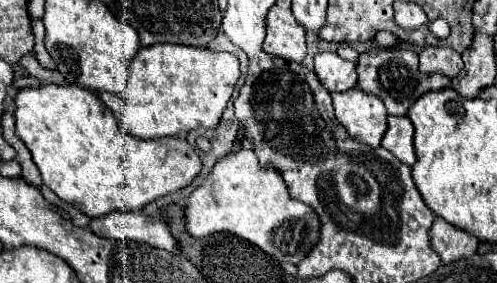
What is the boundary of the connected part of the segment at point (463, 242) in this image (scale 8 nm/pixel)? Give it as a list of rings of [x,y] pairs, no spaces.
[[[436,217],[430,229],[430,243],[438,251],[440,259],[444,263],[450,263],[450,261],[458,261],[458,259],[474,255],[480,241],[468,231],[454,227],[442,217]]]

